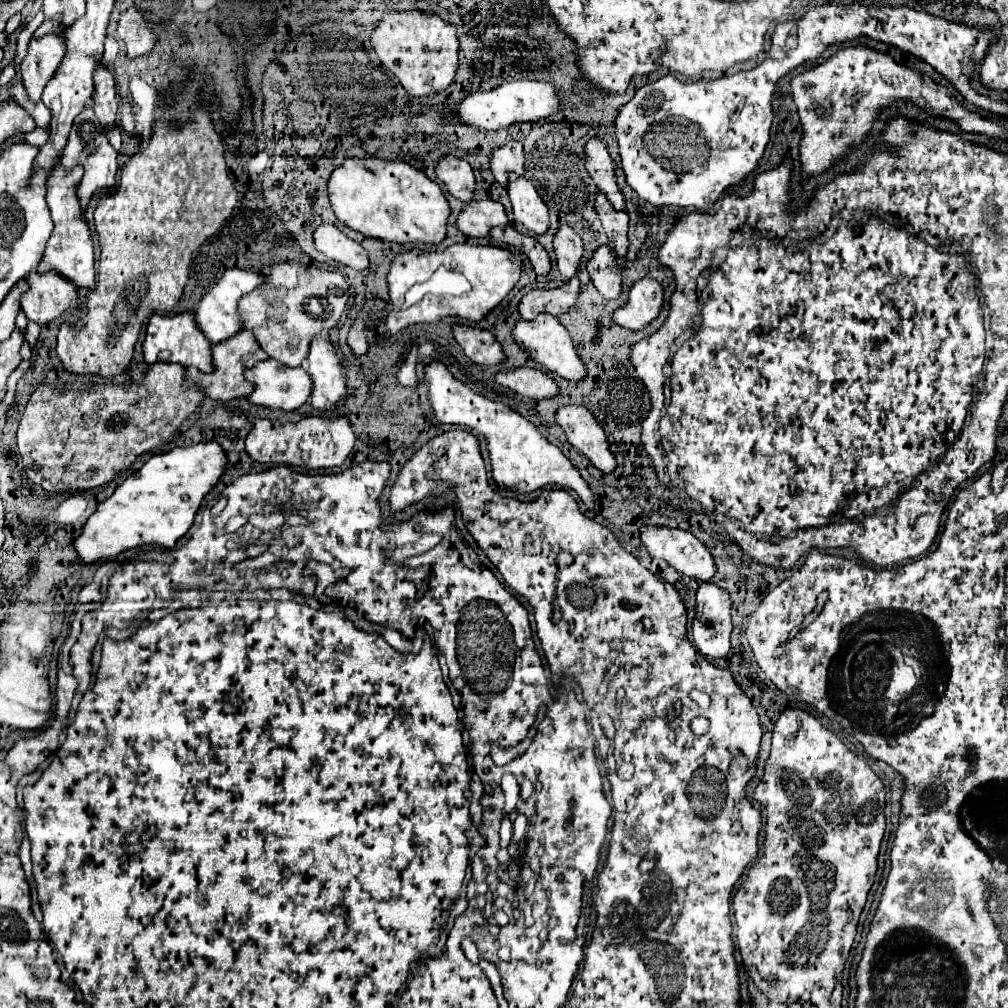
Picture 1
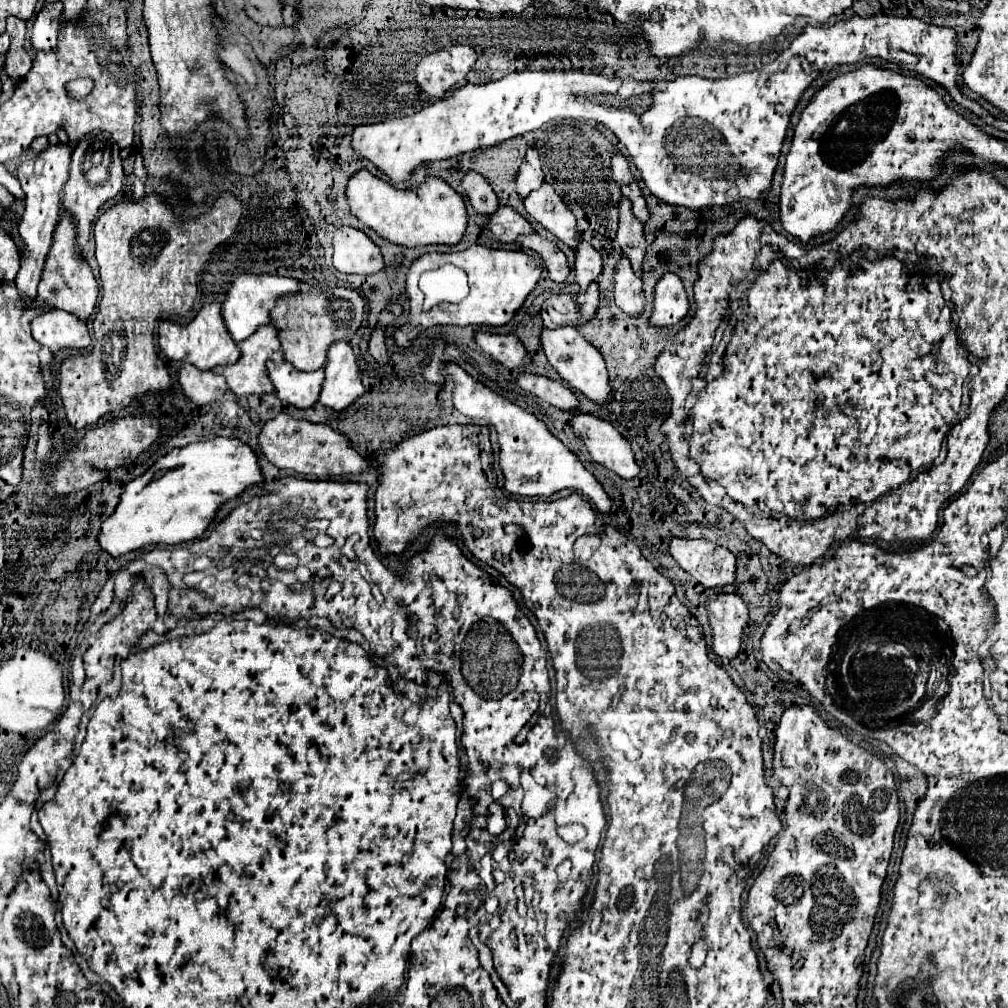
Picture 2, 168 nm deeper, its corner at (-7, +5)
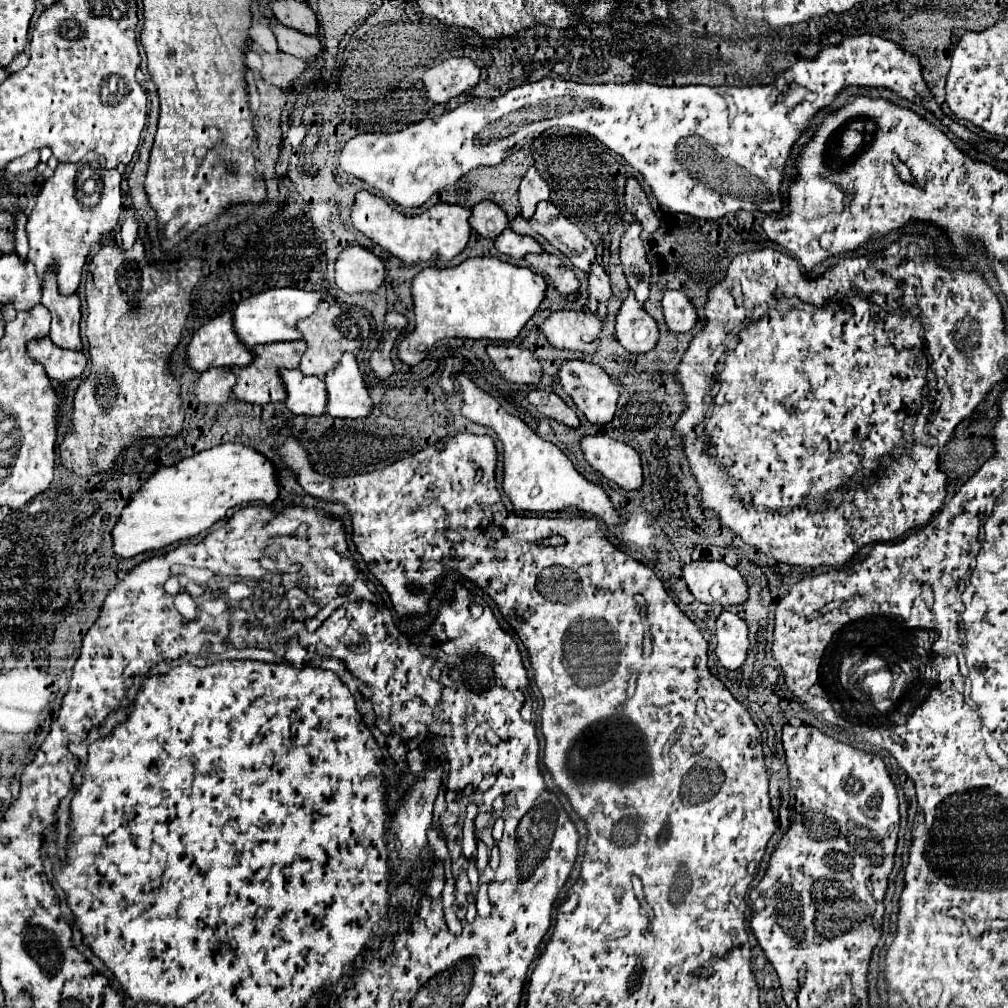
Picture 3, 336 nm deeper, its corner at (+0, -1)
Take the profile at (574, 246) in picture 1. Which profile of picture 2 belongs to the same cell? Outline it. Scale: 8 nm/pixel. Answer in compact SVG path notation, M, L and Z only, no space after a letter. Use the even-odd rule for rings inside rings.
M578 241L578 247L574 249L574 271L576 271L576 283L580 285L580 291L584 293L586 287L596 281L596 277L602 271L602 257L600 253L586 241Z

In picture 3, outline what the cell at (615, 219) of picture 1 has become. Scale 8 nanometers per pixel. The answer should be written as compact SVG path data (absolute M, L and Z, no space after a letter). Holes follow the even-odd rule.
M631 223L621 239L621 263L623 263L623 271L629 287L633 289L637 301L643 305L649 299L651 269L643 247L639 223Z

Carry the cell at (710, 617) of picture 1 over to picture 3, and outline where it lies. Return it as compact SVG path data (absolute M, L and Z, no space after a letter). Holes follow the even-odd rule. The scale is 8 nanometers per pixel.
M723 611L717 619L717 659L725 669L735 671L745 663L747 651L749 639L745 621L735 613Z

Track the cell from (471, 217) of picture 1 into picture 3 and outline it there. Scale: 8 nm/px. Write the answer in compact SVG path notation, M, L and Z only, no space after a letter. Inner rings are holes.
M505 229L505 231L497 237L495 247L497 247L503 255L509 255L509 257L515 257L515 259L525 257L527 253L543 253L543 247L541 247L533 237L517 235L517 233L513 233L511 229Z

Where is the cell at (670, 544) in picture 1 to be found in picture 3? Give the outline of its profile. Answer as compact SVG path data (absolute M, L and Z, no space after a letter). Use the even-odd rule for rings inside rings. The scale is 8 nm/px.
M695 561L683 567L683 577L695 599L709 605L741 605L747 601L747 581L723 561Z

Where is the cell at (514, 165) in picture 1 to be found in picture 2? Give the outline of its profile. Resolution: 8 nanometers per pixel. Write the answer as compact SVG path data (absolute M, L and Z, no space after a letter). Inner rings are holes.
M530 147L526 151L526 157L518 169L518 175L516 175L516 191L518 195L524 199L530 191L538 189L544 181L544 173L542 173L542 167L540 167L540 159L538 159L538 151L534 147Z

